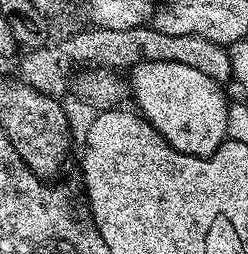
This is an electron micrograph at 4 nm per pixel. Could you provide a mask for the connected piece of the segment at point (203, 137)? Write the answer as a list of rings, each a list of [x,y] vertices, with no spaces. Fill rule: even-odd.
[[[140,62],[128,71],[127,79],[132,90],[132,101],[137,101],[136,109],[141,117],[146,118],[166,138],[171,148],[207,158],[227,140],[227,112],[231,102],[221,91],[224,90],[222,83],[211,80],[211,76],[203,76],[203,72],[198,72],[196,68],[187,68],[187,64],[178,62]]]

